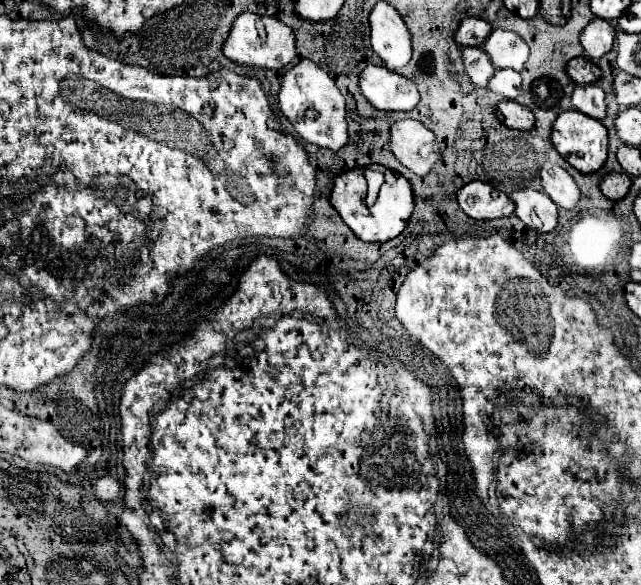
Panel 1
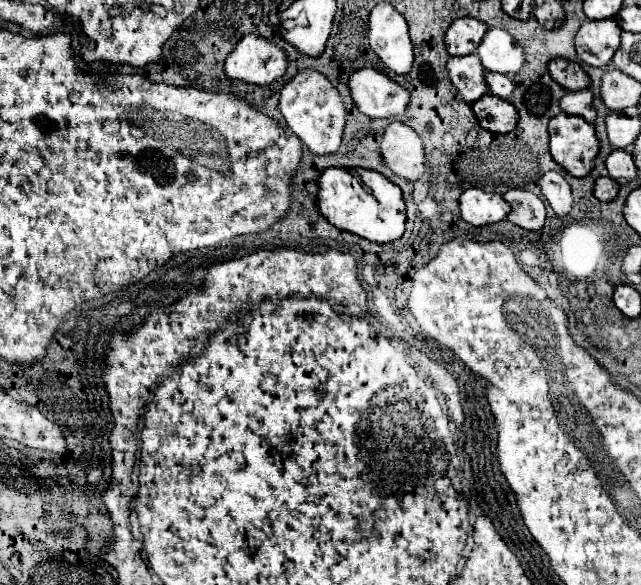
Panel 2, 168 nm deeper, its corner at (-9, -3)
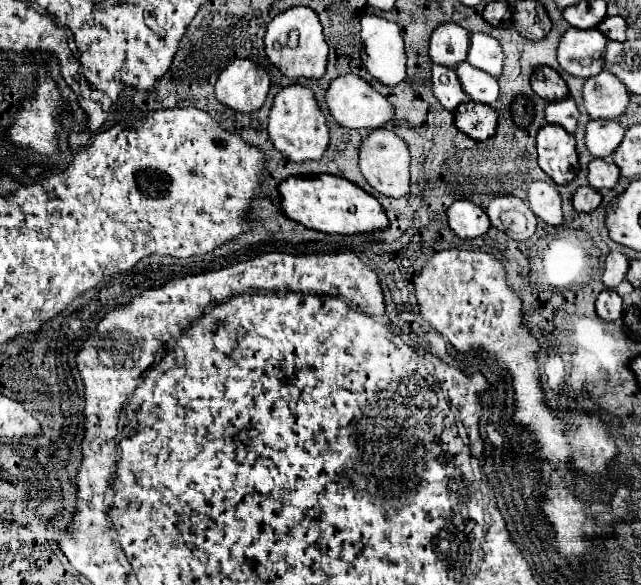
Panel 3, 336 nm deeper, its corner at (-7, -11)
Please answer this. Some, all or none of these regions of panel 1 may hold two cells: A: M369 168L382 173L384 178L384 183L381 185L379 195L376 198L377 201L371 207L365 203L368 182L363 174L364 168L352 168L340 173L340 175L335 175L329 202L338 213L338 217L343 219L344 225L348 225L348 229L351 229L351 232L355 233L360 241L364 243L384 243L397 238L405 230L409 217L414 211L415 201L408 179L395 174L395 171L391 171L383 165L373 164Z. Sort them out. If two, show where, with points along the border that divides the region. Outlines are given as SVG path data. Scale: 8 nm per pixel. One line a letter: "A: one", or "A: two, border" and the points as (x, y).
A: one

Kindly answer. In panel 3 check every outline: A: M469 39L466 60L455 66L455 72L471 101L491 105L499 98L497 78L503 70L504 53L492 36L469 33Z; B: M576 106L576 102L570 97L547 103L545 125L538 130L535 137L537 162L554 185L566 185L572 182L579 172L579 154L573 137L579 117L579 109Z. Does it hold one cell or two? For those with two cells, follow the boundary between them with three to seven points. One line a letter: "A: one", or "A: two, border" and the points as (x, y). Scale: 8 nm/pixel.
A: two, border (465, 61), (487, 71), (496, 79)
B: two, border (545, 123), (555, 123), (572, 135)

